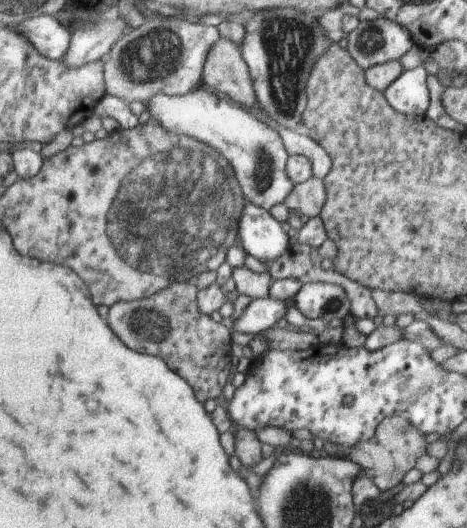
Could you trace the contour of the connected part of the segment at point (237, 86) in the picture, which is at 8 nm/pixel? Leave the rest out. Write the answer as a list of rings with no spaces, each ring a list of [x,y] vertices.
[[[220,37],[215,40],[203,60],[201,85],[212,92],[225,94],[235,105],[259,106],[253,96],[253,79],[242,57],[240,46]]]

